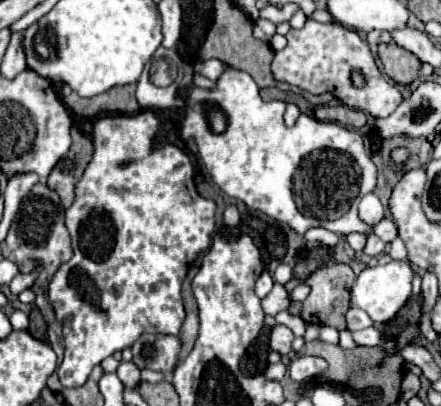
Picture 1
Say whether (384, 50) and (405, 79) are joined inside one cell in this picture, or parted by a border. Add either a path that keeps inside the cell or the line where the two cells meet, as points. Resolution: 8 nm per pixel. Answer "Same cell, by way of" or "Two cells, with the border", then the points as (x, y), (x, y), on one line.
Same cell, by way of (396, 64)

